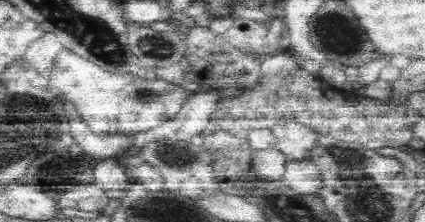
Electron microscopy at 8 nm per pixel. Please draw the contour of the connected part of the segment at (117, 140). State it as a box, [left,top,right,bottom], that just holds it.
[64,101,136,160]

